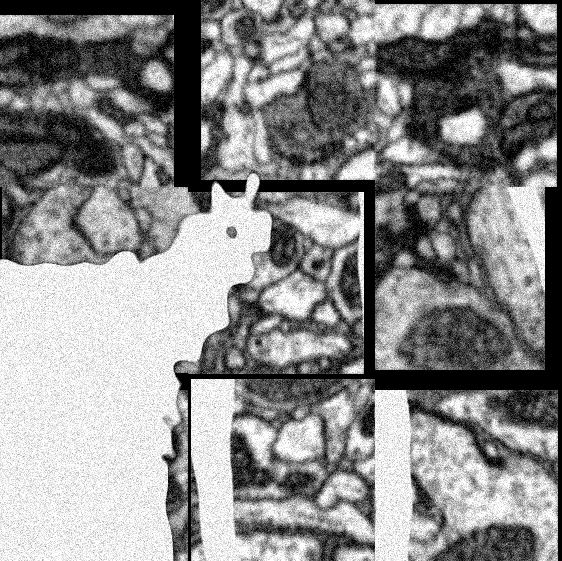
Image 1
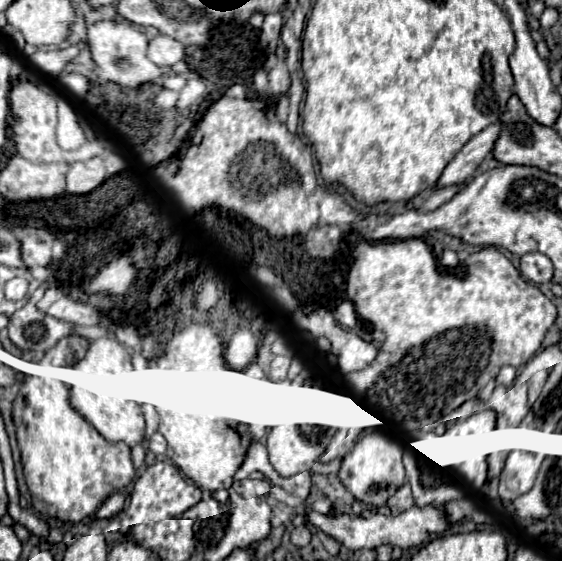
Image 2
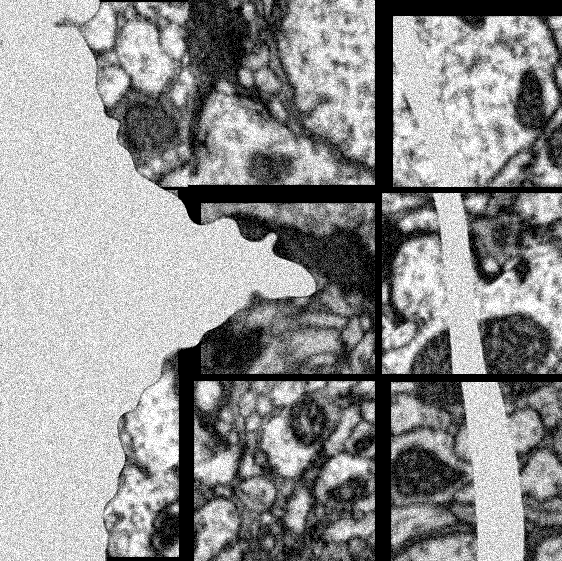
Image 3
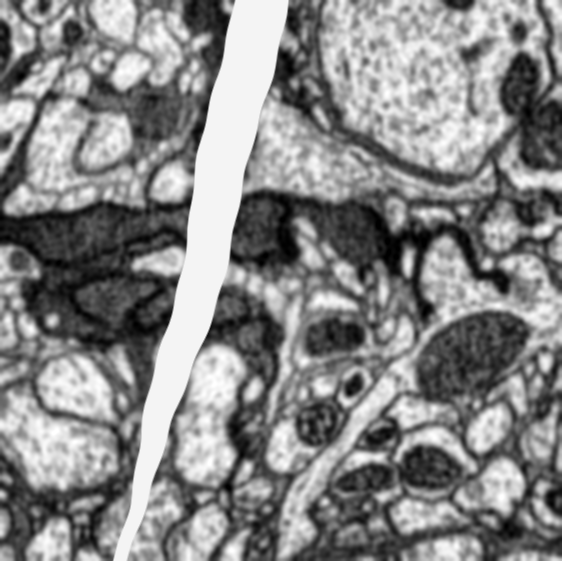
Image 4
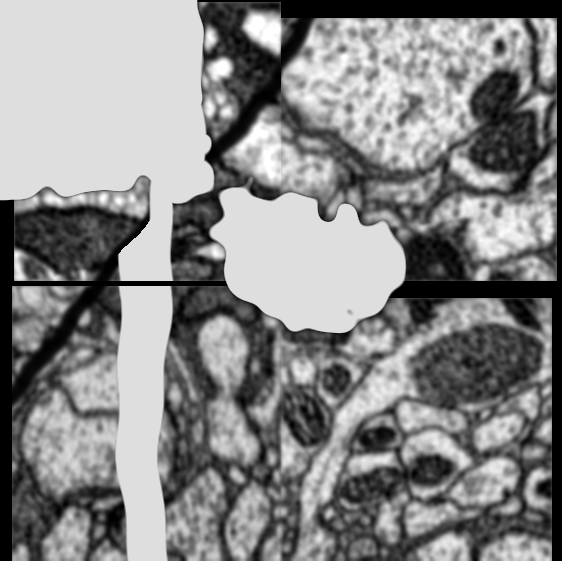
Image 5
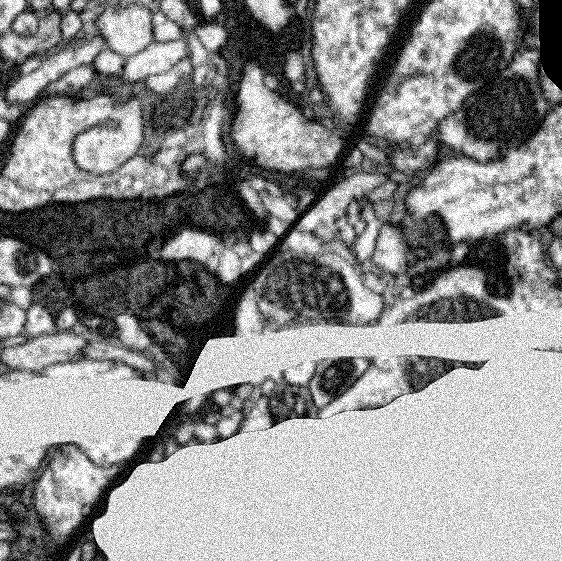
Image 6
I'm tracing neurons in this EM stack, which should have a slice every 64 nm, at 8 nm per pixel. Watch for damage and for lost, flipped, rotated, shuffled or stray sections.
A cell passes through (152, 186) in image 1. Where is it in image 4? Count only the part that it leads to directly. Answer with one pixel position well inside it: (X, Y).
(386, 331)

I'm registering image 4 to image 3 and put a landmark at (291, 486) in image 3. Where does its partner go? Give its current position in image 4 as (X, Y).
(297, 480)

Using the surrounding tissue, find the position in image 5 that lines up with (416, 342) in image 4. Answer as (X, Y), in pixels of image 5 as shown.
(408, 347)

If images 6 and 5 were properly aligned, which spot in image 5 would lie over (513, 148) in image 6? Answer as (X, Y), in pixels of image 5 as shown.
(511, 176)

